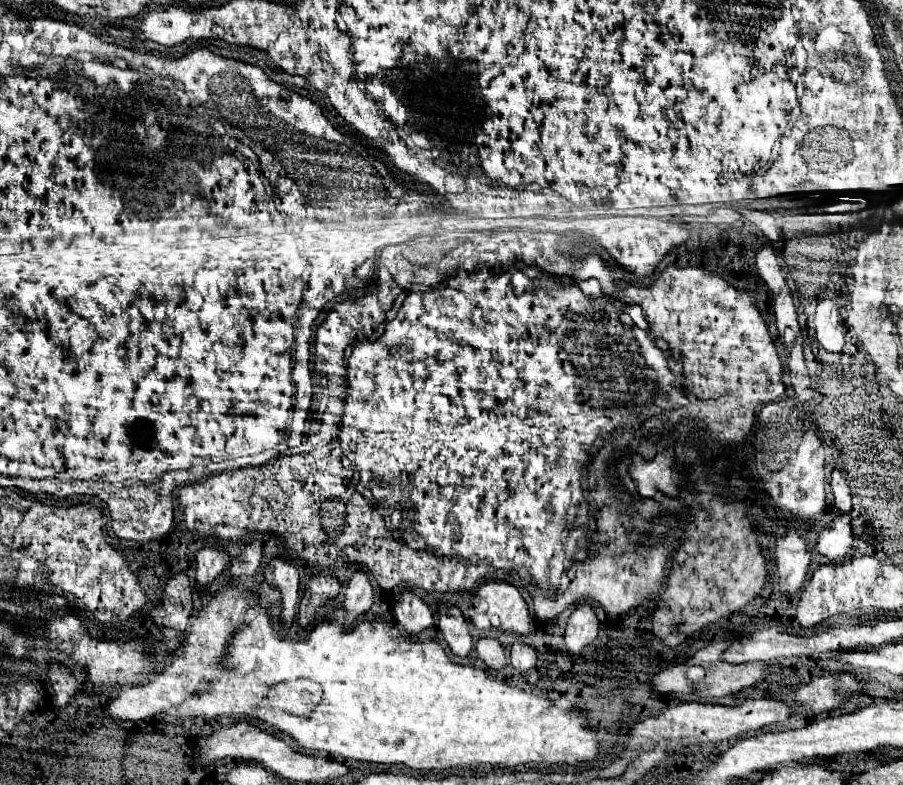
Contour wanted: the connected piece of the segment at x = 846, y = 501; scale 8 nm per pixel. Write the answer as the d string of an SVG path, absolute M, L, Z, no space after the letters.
M839 470L831 472L831 490L835 496L835 506L839 508L841 514L849 514L853 508L853 498L851 498L851 488L847 486L845 478L841 476Z

